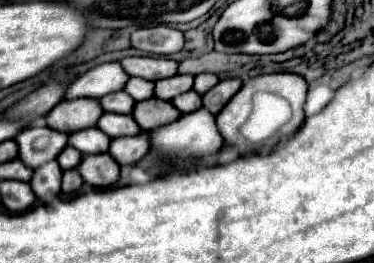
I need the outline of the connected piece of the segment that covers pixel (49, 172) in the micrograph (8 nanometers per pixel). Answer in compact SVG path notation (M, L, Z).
M49 161L45 163L41 169L33 171L33 179L31 179L31 189L39 199L51 199L55 195L59 195L61 191L61 167L57 165L57 161Z

